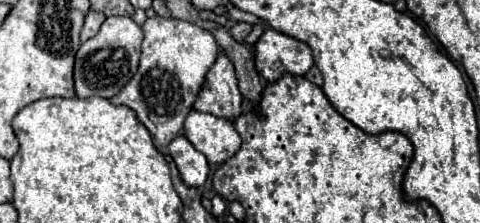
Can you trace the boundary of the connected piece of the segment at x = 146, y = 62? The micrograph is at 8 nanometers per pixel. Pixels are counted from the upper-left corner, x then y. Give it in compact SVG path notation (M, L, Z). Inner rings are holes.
M152 16L142 24L144 42L138 72L132 80L110 100L112 104L128 106L136 112L136 118L150 130L156 146L168 146L178 134L182 134L184 118L192 110L198 90L204 84L204 74L210 70L218 56L216 38L194 22Z

